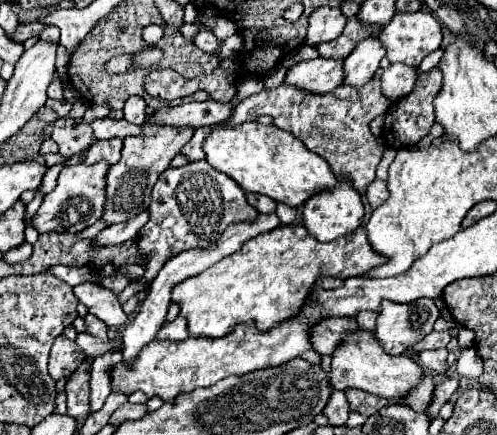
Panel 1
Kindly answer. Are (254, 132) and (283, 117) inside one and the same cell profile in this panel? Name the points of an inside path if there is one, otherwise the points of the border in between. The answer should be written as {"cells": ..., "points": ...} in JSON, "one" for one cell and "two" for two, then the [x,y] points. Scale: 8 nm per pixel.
{"cells":"two","points":[[273,124],[278,129],[292,133],[294,137],[297,137],[304,143],[306,149],[323,157],[330,164],[331,170],[336,177]]}

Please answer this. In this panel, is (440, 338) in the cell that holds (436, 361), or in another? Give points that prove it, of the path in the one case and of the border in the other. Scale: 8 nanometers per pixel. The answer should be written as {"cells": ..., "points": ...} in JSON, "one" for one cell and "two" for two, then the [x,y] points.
{"cells":"two","points":[[416,357],[419,356],[419,354],[425,350],[436,350],[446,348]]}

